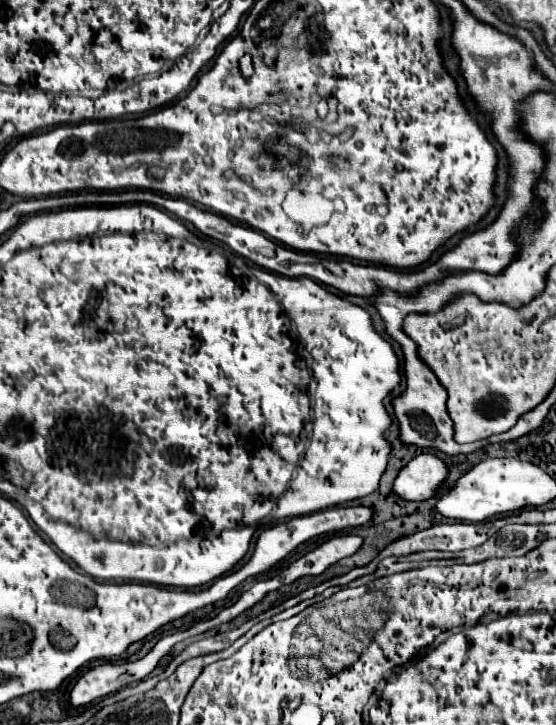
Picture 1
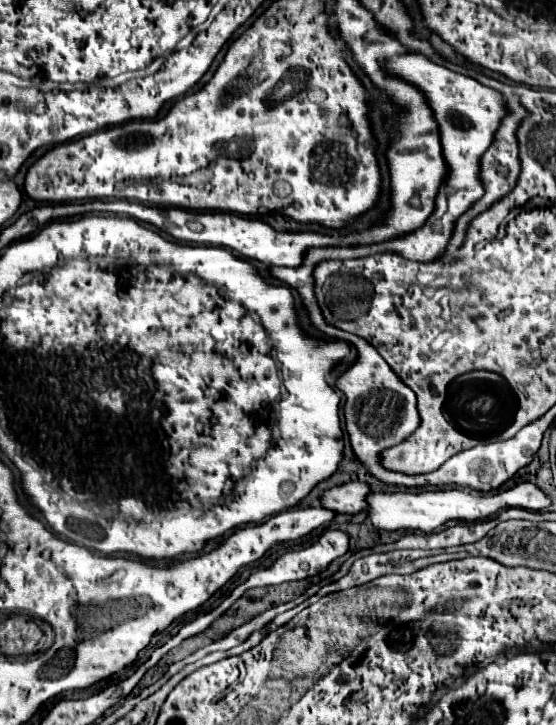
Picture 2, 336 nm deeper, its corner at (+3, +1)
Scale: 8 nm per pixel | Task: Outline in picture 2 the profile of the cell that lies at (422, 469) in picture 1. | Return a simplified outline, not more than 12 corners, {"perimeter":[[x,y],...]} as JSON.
{"perimeter":[[348,482],[326,490],[324,508],[356,514],[366,510],[370,486]]}

